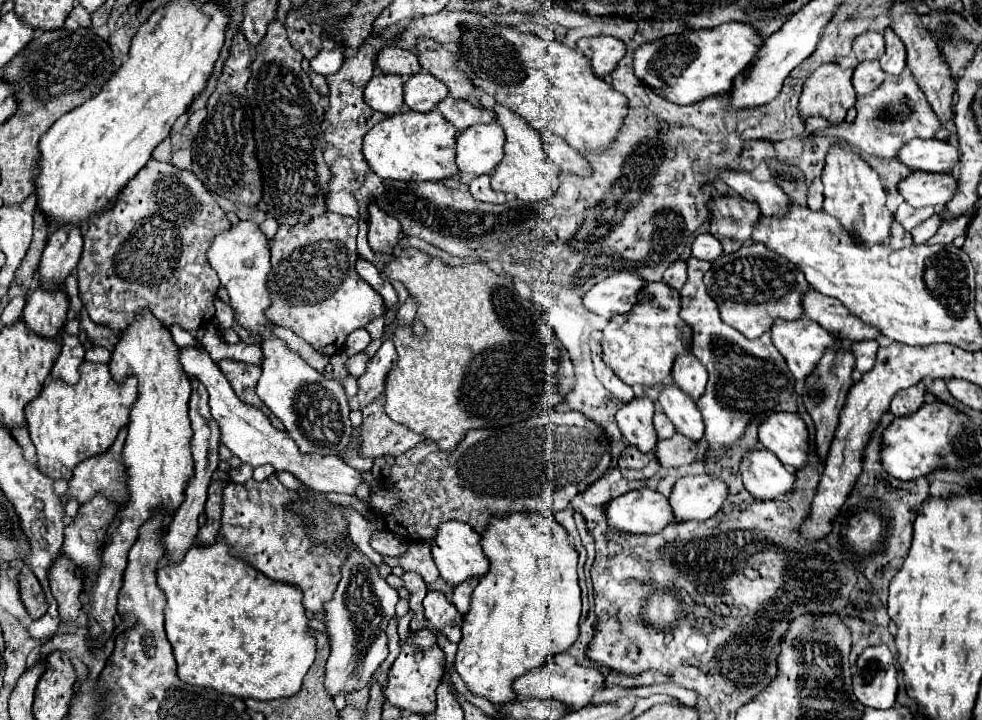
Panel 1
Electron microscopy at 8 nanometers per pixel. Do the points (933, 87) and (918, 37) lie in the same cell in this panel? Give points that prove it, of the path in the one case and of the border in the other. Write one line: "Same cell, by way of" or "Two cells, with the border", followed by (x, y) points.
Same cell, by way of (926, 62)

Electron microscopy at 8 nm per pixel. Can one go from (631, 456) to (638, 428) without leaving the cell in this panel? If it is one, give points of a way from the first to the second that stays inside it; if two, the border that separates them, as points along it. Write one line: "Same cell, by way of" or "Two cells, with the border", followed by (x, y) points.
Two cells, with the border (630, 445), (638, 447), (638, 449), (640, 449), (640, 451), (643, 451), (644, 453), (647, 453), (648, 451), (652, 452), (653, 450), (655, 450)

